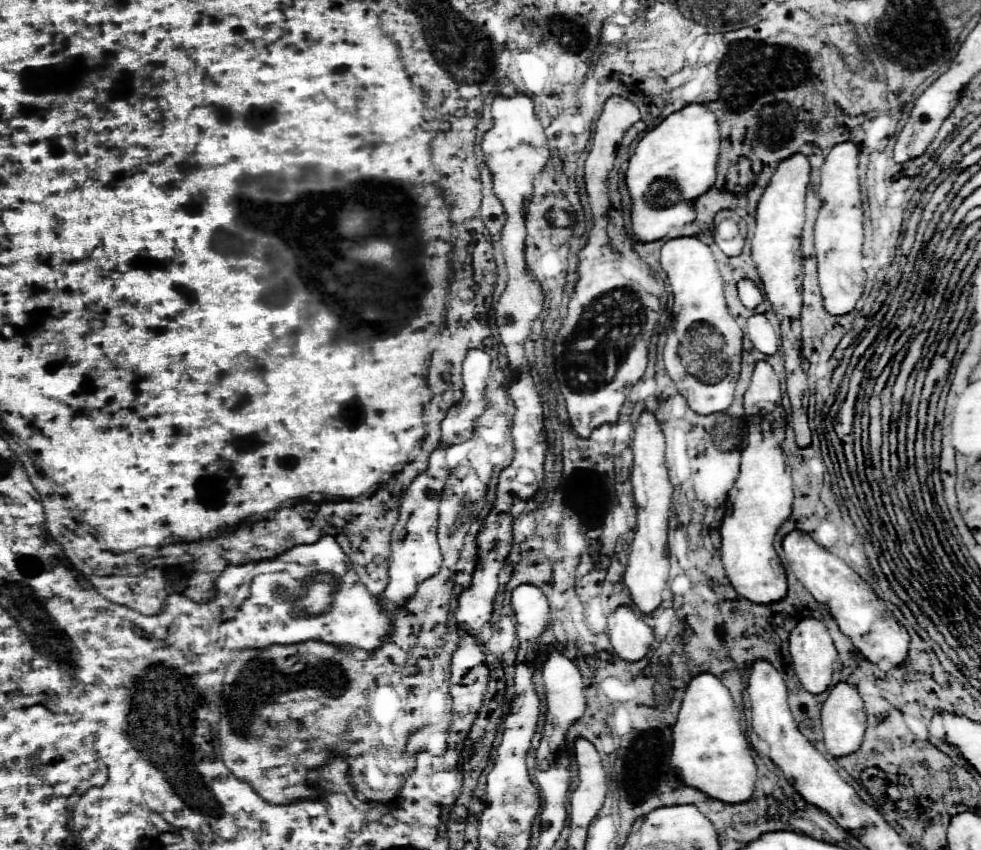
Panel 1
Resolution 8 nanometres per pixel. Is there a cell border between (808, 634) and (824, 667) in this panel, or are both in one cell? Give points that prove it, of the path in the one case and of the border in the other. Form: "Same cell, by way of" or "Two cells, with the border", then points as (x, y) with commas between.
Same cell, by way of (816, 651)

